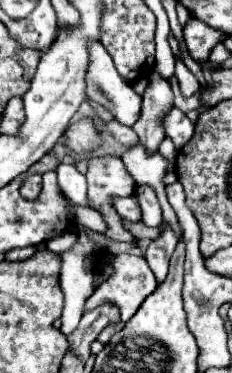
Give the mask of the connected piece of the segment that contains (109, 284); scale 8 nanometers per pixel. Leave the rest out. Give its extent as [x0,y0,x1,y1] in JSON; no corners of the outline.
[86,255,156,323]

